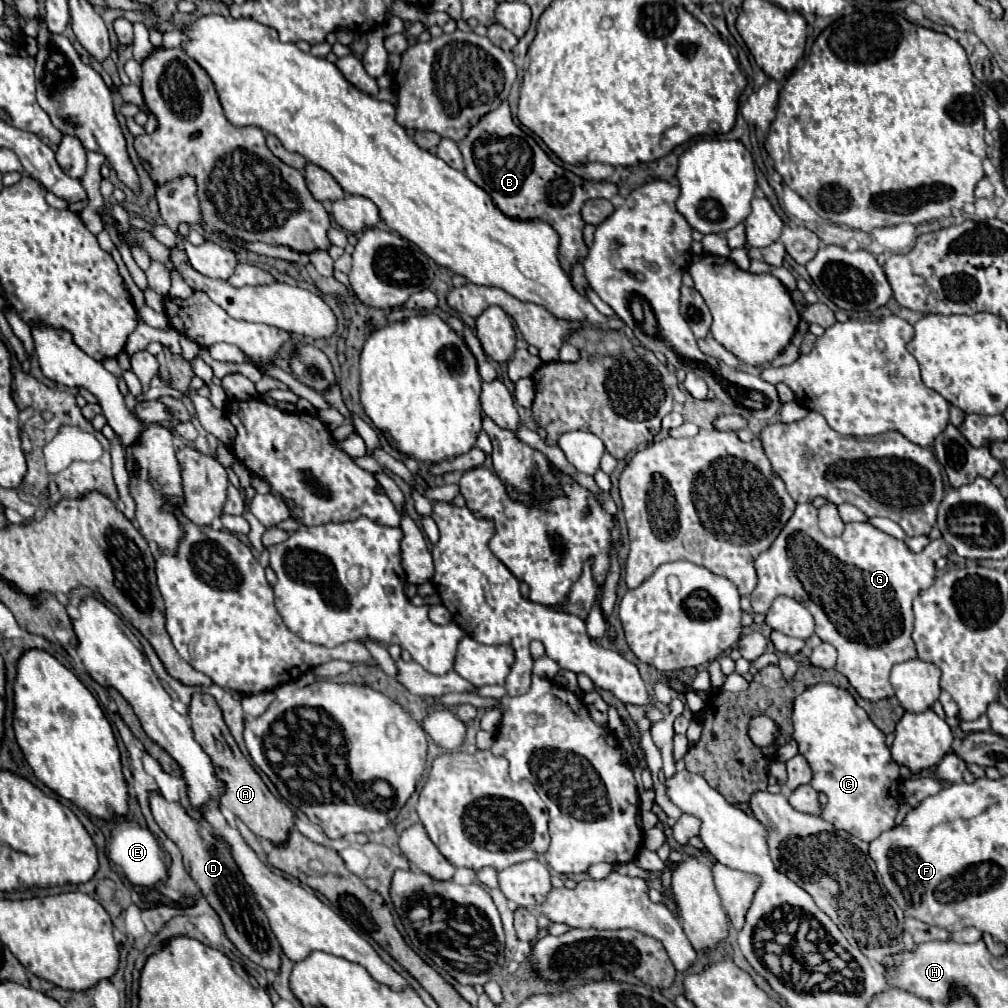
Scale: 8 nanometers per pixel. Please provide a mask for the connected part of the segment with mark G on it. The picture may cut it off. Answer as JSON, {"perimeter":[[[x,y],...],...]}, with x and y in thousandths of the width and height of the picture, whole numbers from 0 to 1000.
{"perimeter":[[[806,499],[792,501],[764,545],[750,555],[752,580],[744,590],[746,604],[748,608],[760,608],[772,590],[782,590],[794,596],[810,616],[810,630],[829,642],[829,666],[833,666],[843,676],[843,680],[855,693],[873,695],[885,689],[881,676],[885,660],[909,654],[909,644],[903,632],[907,618],[905,596],[913,590],[913,586],[925,580],[929,570],[927,559],[938,549],[940,543],[935,533],[923,537],[923,541],[915,549],[905,549],[895,535],[879,531],[863,519],[841,519],[837,531],[821,533],[812,523],[812,505]]]}

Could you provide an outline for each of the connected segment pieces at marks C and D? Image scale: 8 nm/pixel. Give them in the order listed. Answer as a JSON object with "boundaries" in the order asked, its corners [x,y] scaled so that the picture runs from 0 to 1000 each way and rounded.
{"boundaries":[[[[810,678],[788,693],[786,715],[788,733],[794,741],[794,747],[802,753],[808,765],[804,779],[821,791],[821,799],[815,805],[815,813],[855,834],[865,834],[877,822],[885,822],[893,799],[893,761],[883,751],[883,743],[877,737],[879,729],[861,713],[859,705],[847,695],[847,691],[839,684],[833,684],[825,678]]],[[[149,785],[149,801],[159,822],[177,838],[183,850],[183,860],[187,862],[188,870],[196,876],[204,894],[218,908],[226,932],[248,953],[260,957],[262,961],[276,963],[278,959],[276,932],[270,926],[266,910],[256,898],[250,882],[246,880],[244,884],[244,874],[242,874],[242,868],[238,866],[238,860],[234,858],[230,850],[230,840],[224,834],[220,834],[220,830],[212,822],[202,818],[200,814],[190,813],[187,805],[181,801],[181,797],[169,797],[157,785]]]]}

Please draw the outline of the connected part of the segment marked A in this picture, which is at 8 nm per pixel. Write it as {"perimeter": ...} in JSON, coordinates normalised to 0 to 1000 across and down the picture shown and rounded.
{"perimeter":[[[200,688],[200,691],[190,691],[188,701],[187,701],[187,711],[190,715],[192,733],[198,737],[202,747],[210,753],[212,767],[222,777],[222,787],[218,791],[218,799],[222,803],[228,803],[234,811],[238,811],[254,830],[266,832],[268,836],[282,836],[286,824],[292,818],[292,807],[284,797],[280,797],[266,785],[260,771],[252,765],[252,761],[246,757],[246,753],[238,747],[232,731],[228,729],[222,713],[220,713],[220,705],[218,705],[214,693],[206,688]]]}

